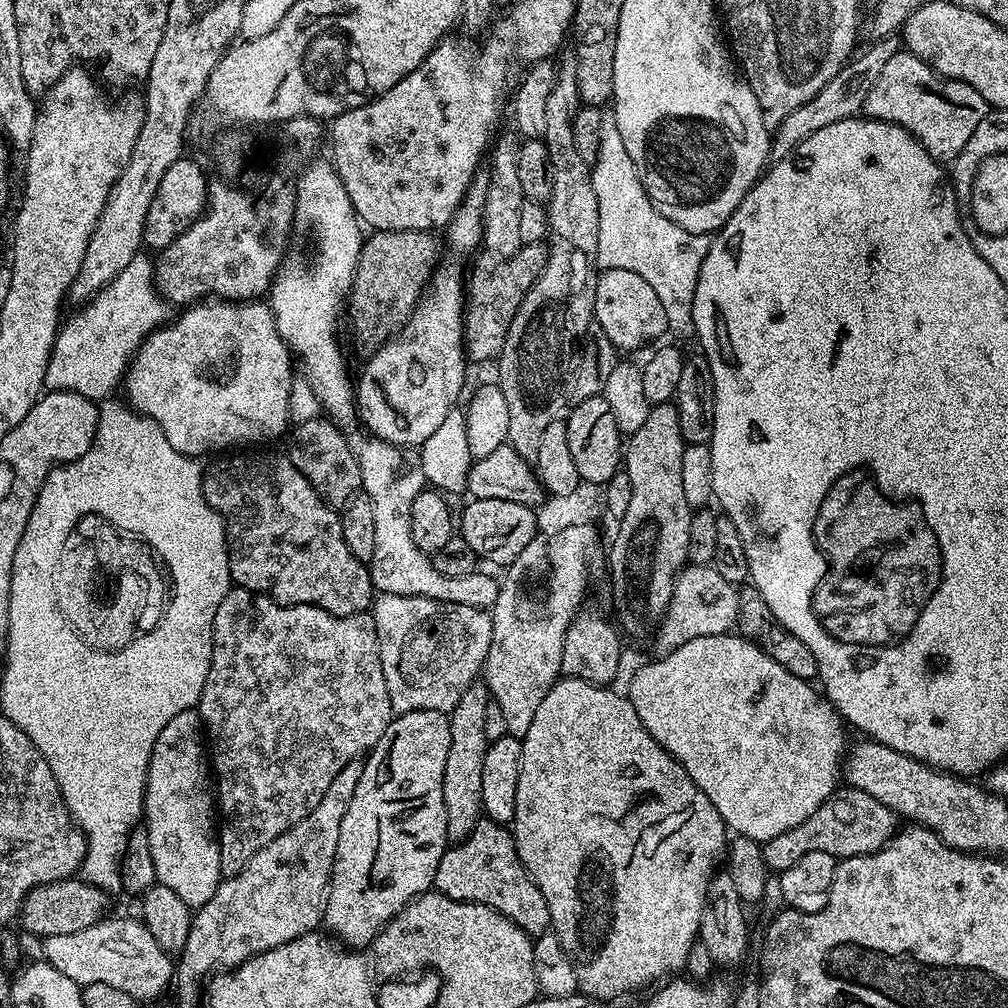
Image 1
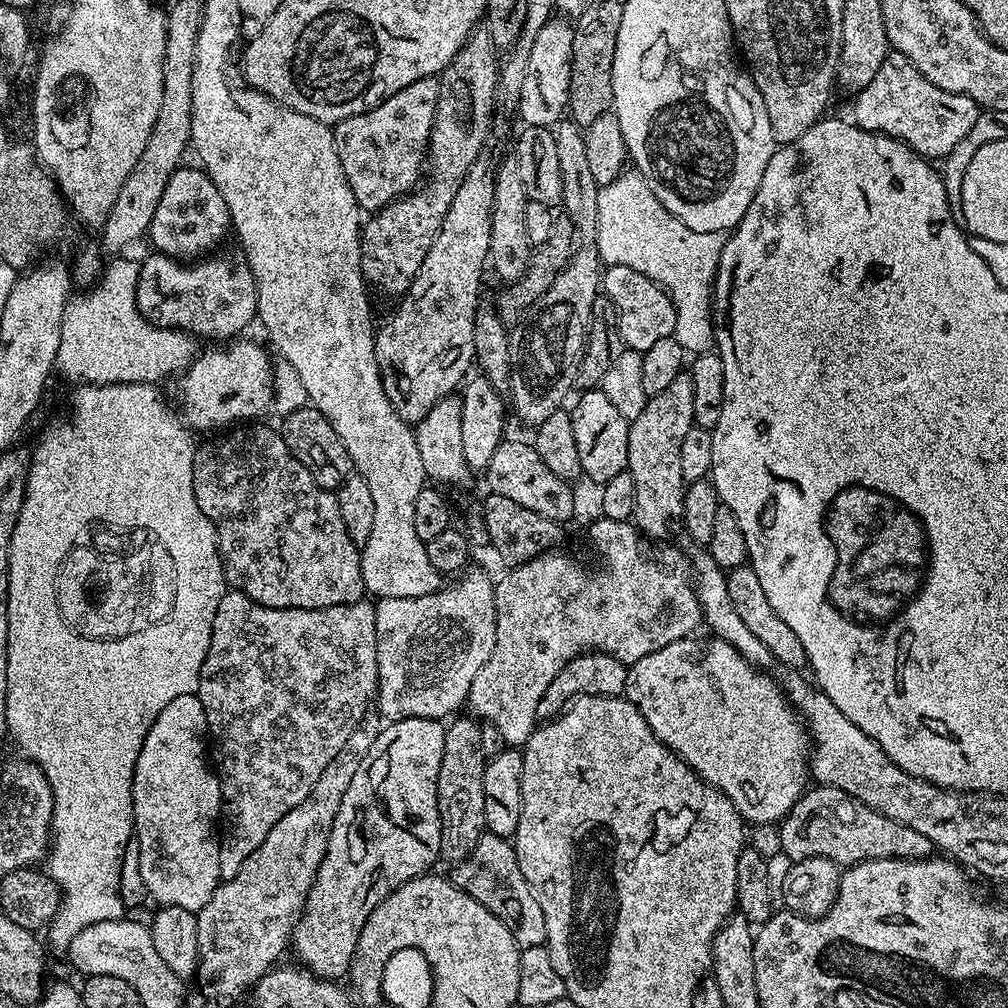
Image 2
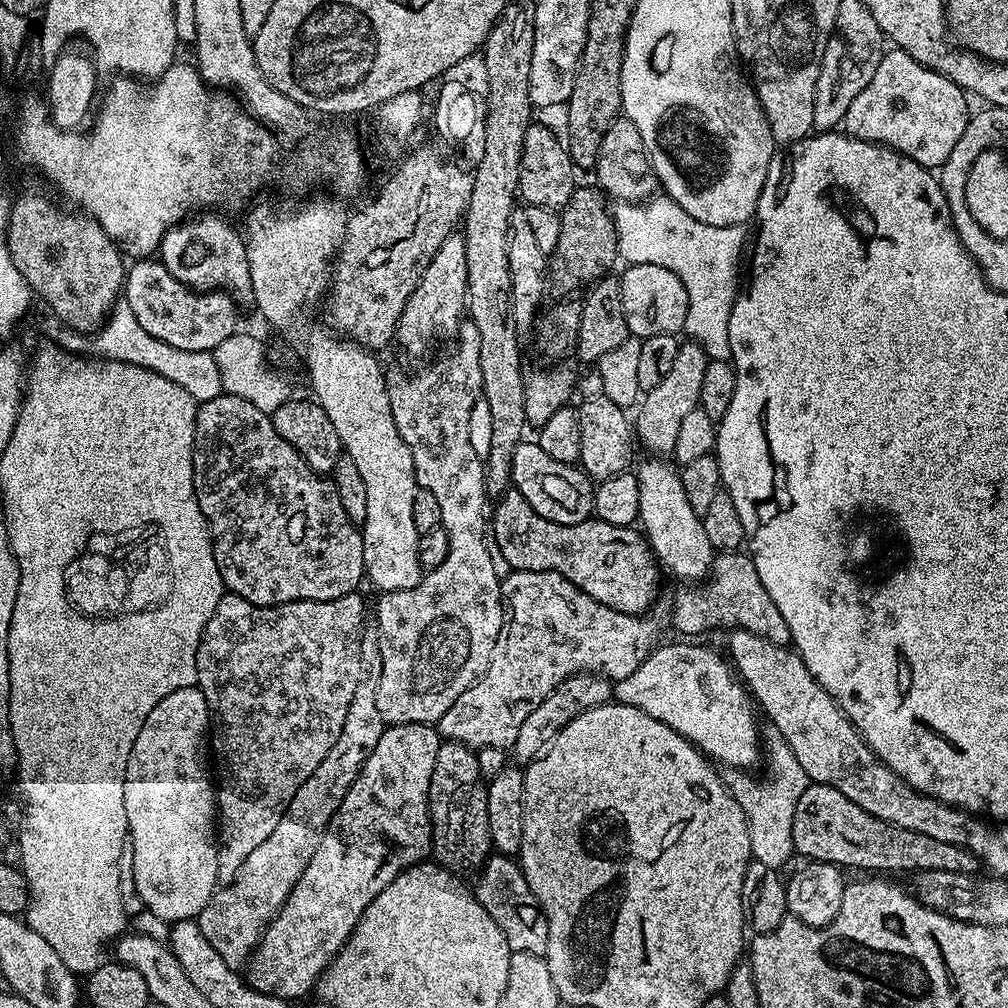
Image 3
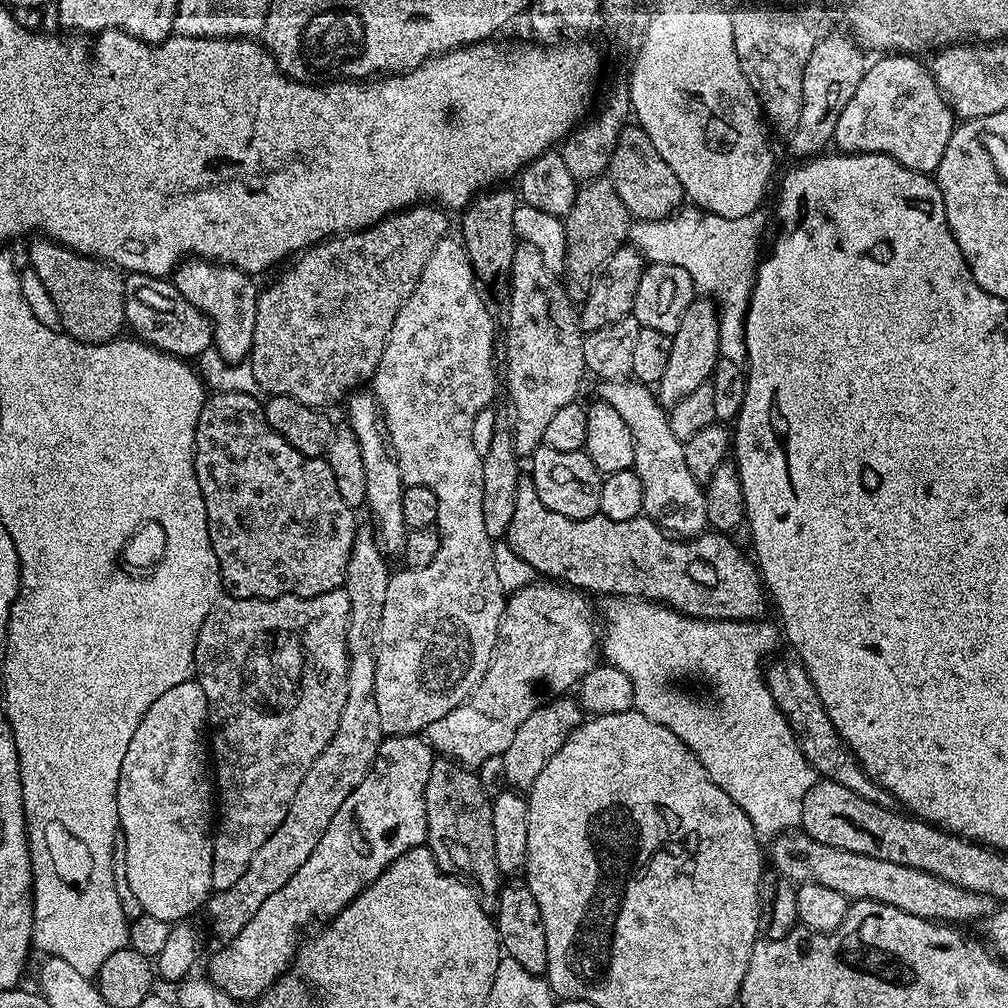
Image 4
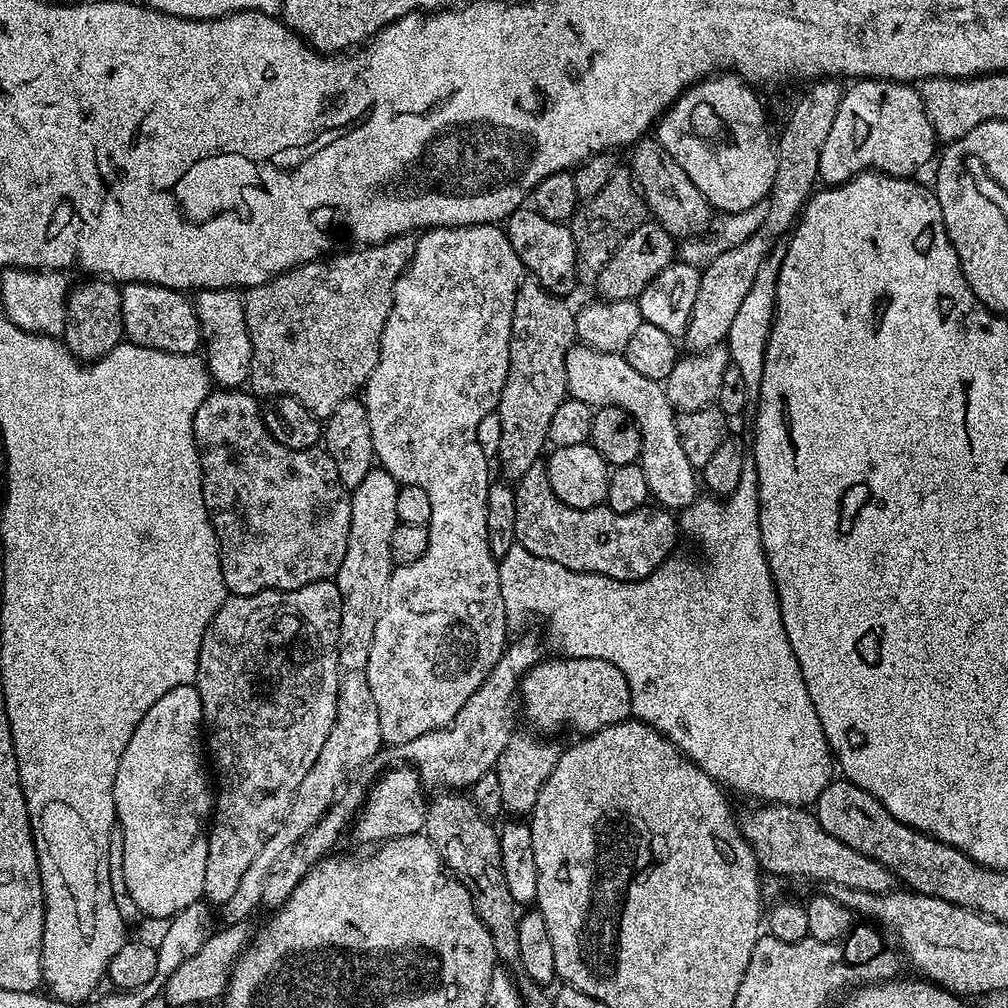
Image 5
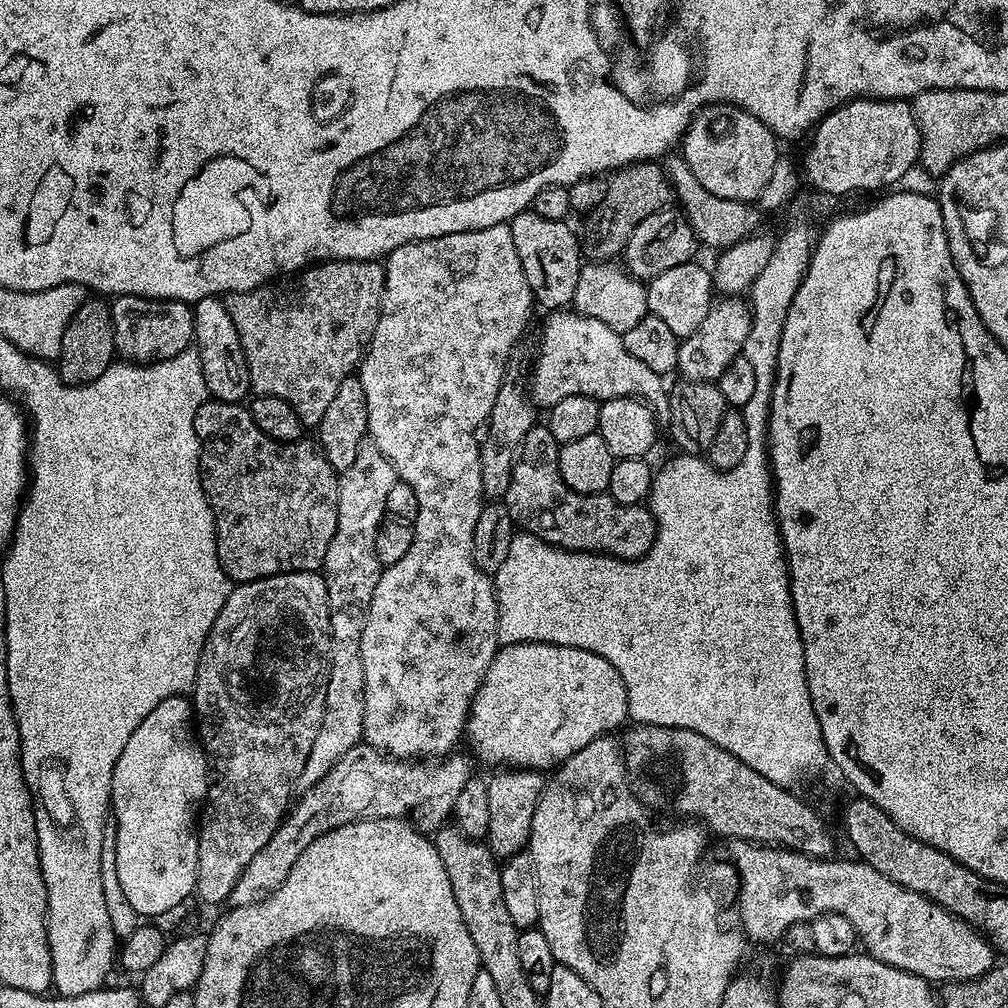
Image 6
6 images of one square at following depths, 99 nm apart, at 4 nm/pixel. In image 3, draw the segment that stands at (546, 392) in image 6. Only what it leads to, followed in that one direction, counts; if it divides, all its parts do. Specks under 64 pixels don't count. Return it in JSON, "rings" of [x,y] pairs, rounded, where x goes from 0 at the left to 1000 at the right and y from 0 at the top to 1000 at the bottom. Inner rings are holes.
{"rings":[[[667,458],[664,460],[639,460],[636,464],[630,465],[630,470],[633,474],[633,502],[635,503],[633,520],[643,540],[647,543],[647,551],[660,564],[663,563],[675,574],[687,575],[683,577],[697,576],[706,565],[708,545],[704,542],[704,534],[700,534],[696,513],[690,509],[688,502],[685,502],[685,494],[681,494],[681,486],[677,484],[677,474],[672,461]]]}

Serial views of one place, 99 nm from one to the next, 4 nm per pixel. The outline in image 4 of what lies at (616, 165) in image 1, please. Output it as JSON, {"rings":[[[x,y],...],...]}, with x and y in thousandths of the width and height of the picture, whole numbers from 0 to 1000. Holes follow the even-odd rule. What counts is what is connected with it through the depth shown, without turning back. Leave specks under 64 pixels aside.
{"rings":[[[683,204],[674,212],[662,214],[659,218],[631,220],[625,226],[626,241],[640,259],[677,264],[677,268],[685,272],[691,291],[710,299],[714,312],[715,354],[735,362],[742,356],[738,338],[738,320],[742,311],[742,301],[746,295],[746,282],[750,279],[750,268],[756,250],[753,250],[742,238],[730,238],[719,248],[715,258],[702,258],[702,226],[754,226],[758,222],[756,211],[757,209],[751,208],[736,216],[725,218],[705,213],[689,204]]]}

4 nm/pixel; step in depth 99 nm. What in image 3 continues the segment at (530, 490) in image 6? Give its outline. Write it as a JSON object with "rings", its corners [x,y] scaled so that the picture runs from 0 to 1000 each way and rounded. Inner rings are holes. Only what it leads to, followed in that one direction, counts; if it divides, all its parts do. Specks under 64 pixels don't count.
{"rings":[[[505,483],[491,500],[492,509],[486,512],[486,532],[494,546],[498,546],[498,554],[502,554],[505,564],[513,567],[553,567],[585,589],[585,593],[597,597],[597,601],[605,601],[605,605],[613,605],[617,609],[634,611],[642,608],[642,603],[650,597],[656,564],[647,551],[647,543],[630,523],[605,522],[590,514],[572,520],[546,518],[546,514],[538,514],[538,510],[534,510],[534,506],[530,506],[530,502],[526,502],[526,498],[522,498],[516,487],[509,483]],[[734,546],[713,549],[706,557],[706,565],[700,572],[700,578],[684,583],[687,583],[684,587],[672,589],[671,600],[667,603],[667,615],[679,630],[676,632],[690,633],[693,627],[702,627],[705,623],[735,623],[744,629],[752,629],[752,633],[760,633],[760,637],[785,640],[784,621],[780,621],[780,613],[776,613],[760,581],[756,581],[756,573],[752,573],[752,565],[748,565],[745,551]]]}

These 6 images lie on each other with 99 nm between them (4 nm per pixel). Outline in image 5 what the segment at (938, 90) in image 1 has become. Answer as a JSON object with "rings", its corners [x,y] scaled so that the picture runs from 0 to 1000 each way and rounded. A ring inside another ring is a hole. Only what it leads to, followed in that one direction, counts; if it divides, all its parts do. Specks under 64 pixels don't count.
{"rings":[[[853,77],[842,83],[845,84],[836,88],[831,113],[827,113],[827,121],[823,125],[823,134],[819,136],[819,141],[815,141],[813,179],[818,184],[837,183],[856,171],[875,171],[878,175],[905,177],[910,174],[908,171],[912,167],[926,162],[931,151],[929,131],[919,113],[912,90],[904,82]]]}

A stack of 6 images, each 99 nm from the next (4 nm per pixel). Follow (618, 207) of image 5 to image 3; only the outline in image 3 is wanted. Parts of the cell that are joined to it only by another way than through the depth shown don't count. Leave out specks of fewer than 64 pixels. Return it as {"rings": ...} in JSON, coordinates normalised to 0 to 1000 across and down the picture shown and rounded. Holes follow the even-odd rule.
{"rings":[[[572,186],[565,200],[555,211],[554,244],[550,244],[546,251],[546,278],[560,290],[567,290],[575,285],[578,287],[584,280],[598,275],[602,271],[599,269],[613,258],[611,219],[604,199],[598,189],[587,187]]]}

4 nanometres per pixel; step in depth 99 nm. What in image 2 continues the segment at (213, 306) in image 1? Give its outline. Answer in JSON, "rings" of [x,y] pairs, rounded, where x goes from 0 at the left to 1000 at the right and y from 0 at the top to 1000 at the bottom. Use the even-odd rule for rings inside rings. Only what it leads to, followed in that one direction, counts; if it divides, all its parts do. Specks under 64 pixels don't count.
{"rings":[[[234,335],[217,343],[206,343],[206,346],[203,349],[201,346],[178,374],[178,404],[188,426],[222,427],[235,419],[253,418],[261,414],[258,412],[262,408],[270,405],[271,354],[261,340],[253,341],[250,337],[242,336]]]}

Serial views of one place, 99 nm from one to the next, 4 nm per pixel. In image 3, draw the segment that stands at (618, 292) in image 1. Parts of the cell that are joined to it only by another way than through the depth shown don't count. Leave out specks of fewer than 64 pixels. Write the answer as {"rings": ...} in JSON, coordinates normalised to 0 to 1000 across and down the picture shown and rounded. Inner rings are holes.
{"rings":[[[625,262],[618,268],[620,270],[614,271],[613,277],[617,292],[617,312],[621,315],[624,330],[631,335],[674,330],[683,311],[683,293],[681,284],[677,284],[677,276],[673,276],[669,268],[661,268],[661,264],[648,262]]]}

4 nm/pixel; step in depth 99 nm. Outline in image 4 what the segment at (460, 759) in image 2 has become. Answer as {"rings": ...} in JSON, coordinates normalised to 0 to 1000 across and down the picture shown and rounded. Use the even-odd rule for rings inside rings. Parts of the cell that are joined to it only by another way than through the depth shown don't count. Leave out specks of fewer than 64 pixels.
{"rings":[[[433,752],[429,755],[429,763],[427,764],[427,772],[423,776],[423,812],[425,813],[425,832],[424,840],[428,841],[429,848],[433,850],[434,857],[441,863],[447,863],[451,868],[458,870],[464,874],[476,890],[476,895],[480,902],[487,904],[492,894],[495,892],[498,880],[498,868],[494,863],[494,855],[490,852],[490,815],[488,814],[488,795],[484,789],[478,784],[478,776],[475,769],[467,761],[452,757],[451,754],[443,752]]]}

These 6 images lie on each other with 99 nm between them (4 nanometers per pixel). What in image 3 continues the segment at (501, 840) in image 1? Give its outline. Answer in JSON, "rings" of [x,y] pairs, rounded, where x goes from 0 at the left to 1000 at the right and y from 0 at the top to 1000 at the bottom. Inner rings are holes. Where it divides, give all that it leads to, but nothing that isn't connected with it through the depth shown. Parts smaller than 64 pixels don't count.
{"rings":[[[488,847],[480,854],[480,859],[475,862],[473,869],[476,870],[473,871],[472,877],[470,876],[472,893],[480,900],[482,907],[486,907],[486,911],[490,911],[490,915],[494,915],[494,919],[498,923],[498,927],[502,927],[502,935],[508,939],[509,944],[540,948],[546,935],[546,919],[534,891],[530,891],[530,887],[522,875],[520,864],[516,862],[515,856],[509,850]]]}

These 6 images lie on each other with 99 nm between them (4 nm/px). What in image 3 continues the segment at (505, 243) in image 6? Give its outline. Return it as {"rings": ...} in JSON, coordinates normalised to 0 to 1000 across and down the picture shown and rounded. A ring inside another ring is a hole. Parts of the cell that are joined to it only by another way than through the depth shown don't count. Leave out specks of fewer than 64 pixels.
{"rings":[[[444,353],[441,357],[434,359],[430,365],[425,365],[422,369],[417,369],[414,373],[400,373],[397,369],[386,368],[383,373],[385,379],[385,390],[387,391],[387,403],[391,411],[391,423],[395,423],[395,431],[403,442],[407,442],[407,454],[411,454],[411,470],[413,479],[416,483],[427,486],[431,494],[435,494],[435,502],[438,506],[437,523],[442,526],[446,534],[446,546],[442,550],[438,562],[431,565],[421,567],[418,570],[415,581],[407,585],[395,585],[394,587],[383,587],[376,592],[377,596],[373,599],[373,612],[371,618],[375,625],[375,637],[377,638],[377,648],[379,649],[379,669],[375,677],[375,705],[379,707],[382,719],[390,718],[427,718],[432,719],[434,714],[454,696],[454,688],[458,688],[467,681],[477,669],[484,664],[486,649],[490,649],[490,641],[497,623],[500,622],[502,614],[502,604],[498,598],[496,590],[496,577],[498,572],[490,569],[490,561],[486,558],[486,539],[485,529],[482,527],[482,508],[480,512],[480,499],[486,496],[483,486],[480,484],[480,457],[470,448],[466,442],[465,416],[466,409],[470,401],[478,395],[478,367],[471,363],[466,363],[460,357],[455,357],[452,353]]]}

